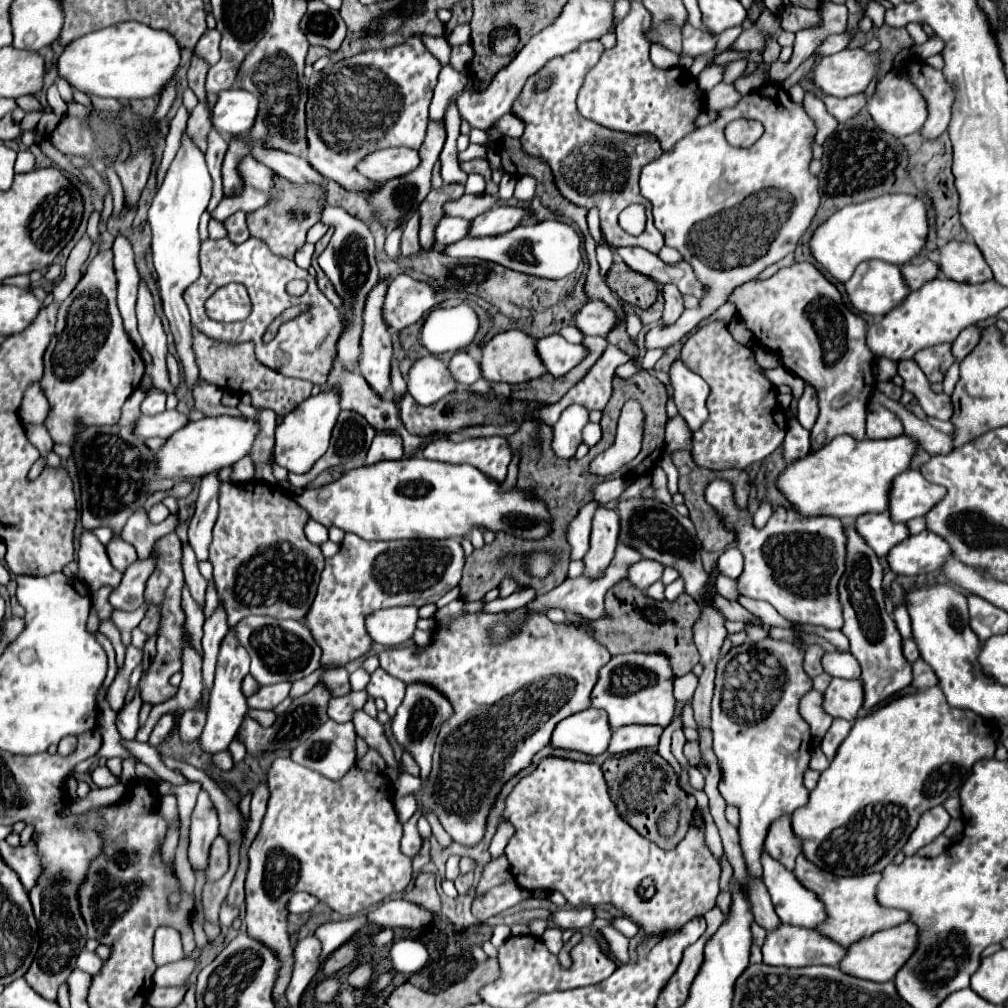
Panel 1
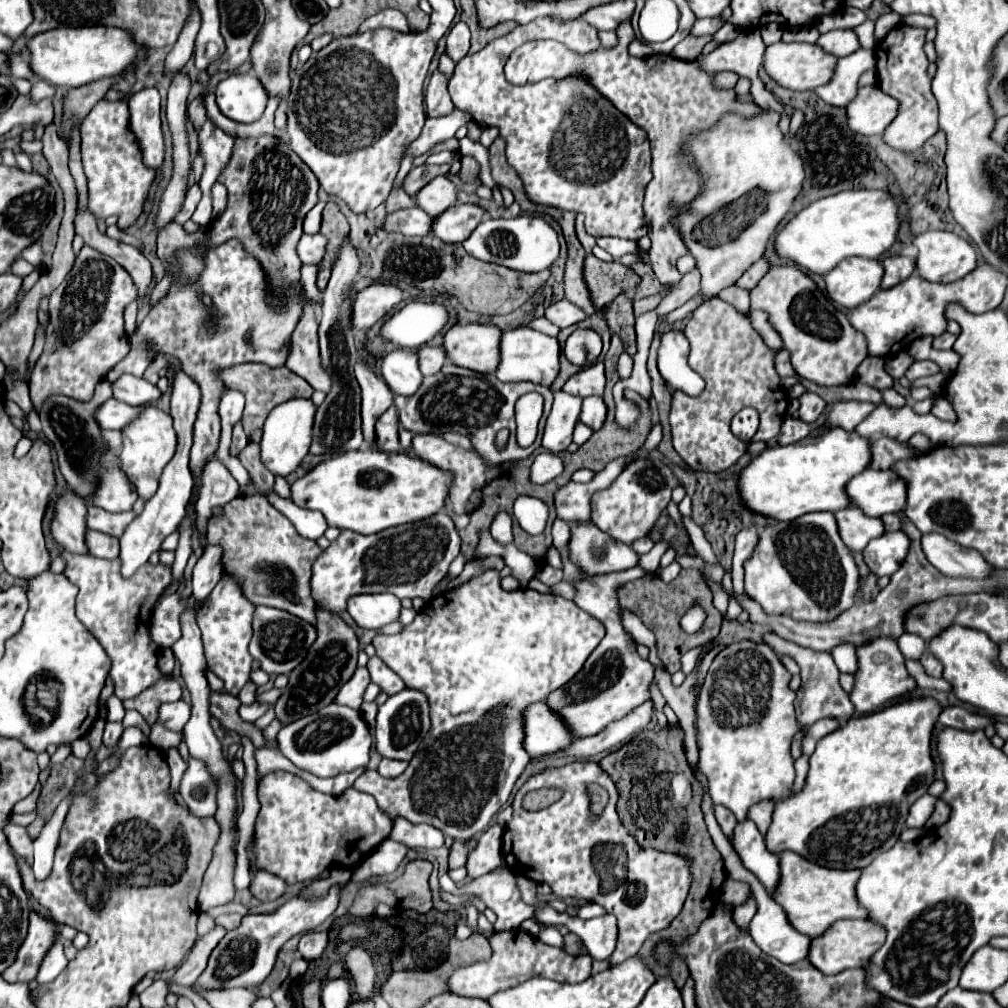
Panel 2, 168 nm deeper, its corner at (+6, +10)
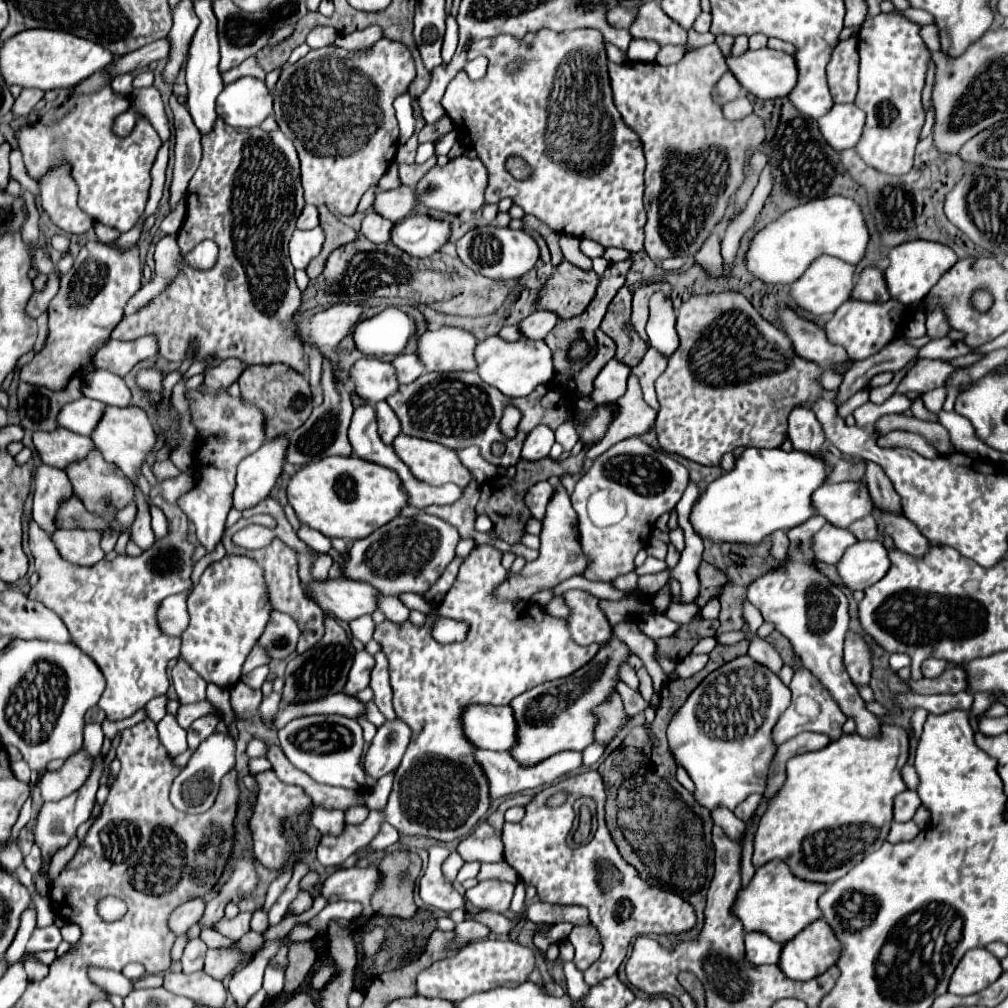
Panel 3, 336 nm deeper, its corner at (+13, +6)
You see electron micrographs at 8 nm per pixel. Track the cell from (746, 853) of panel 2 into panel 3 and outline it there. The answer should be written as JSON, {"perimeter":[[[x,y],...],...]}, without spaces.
{"perimeter":[[[717,806],[715,810],[711,810],[711,818],[715,824],[719,824],[725,830],[725,834],[729,834],[729,838],[739,838],[739,834],[743,834],[745,830],[745,822],[739,820],[725,806]]]}

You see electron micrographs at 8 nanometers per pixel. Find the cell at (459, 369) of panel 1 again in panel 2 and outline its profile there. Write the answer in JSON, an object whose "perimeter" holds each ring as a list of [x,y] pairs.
{"perimeter":[[[434,346],[420,348],[418,358],[420,358],[420,370],[422,370],[424,376],[438,374],[438,370],[442,370],[442,366],[448,362],[446,360],[446,350],[434,348]]]}

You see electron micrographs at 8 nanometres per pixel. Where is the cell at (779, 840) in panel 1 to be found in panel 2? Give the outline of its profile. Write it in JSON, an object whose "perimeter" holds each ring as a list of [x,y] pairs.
{"perimeter":[[[770,800],[758,802],[756,806],[750,808],[748,818],[758,826],[760,834],[766,834],[766,832],[768,832],[770,822],[772,822],[772,812],[774,812],[774,802],[770,802]]]}

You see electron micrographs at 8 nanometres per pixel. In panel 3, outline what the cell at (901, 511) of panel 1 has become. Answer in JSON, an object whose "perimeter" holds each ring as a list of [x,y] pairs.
{"perimeter":[[[839,482],[823,484],[813,494],[815,514],[823,516],[829,524],[847,528],[855,520],[871,514],[871,498],[865,484]]]}

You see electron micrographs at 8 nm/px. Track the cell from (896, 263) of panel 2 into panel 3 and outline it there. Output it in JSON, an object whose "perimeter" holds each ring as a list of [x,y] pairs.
{"perimeter":[[[865,268],[859,274],[859,282],[855,284],[855,288],[851,292],[851,298],[863,300],[863,302],[887,302],[889,292],[887,292],[883,270]]]}

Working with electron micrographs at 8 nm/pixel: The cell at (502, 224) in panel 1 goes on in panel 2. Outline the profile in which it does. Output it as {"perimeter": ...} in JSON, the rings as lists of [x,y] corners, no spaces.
{"perimeter":[[[454,204],[434,220],[432,234],[444,242],[464,242],[484,218],[486,210],[478,204]]]}

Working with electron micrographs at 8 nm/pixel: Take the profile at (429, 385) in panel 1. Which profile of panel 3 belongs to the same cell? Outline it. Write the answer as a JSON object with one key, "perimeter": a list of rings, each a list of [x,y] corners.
{"perimeter":[[[379,358],[357,360],[349,370],[349,384],[353,394],[363,398],[371,406],[395,394],[395,390],[399,388],[393,366]]]}

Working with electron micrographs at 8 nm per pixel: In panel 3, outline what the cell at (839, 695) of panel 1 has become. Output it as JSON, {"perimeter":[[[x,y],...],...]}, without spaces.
{"perimeter":[[[799,670],[795,672],[791,684],[789,684],[791,692],[793,692],[793,702],[791,706],[781,714],[779,722],[773,728],[773,742],[779,746],[783,742],[787,742],[789,738],[801,734],[801,732],[819,732],[819,734],[827,734],[831,740],[841,738],[841,726],[845,724],[847,716],[843,712],[839,712],[839,706],[831,700],[829,692],[821,686],[821,682],[809,672],[809,670]]]}

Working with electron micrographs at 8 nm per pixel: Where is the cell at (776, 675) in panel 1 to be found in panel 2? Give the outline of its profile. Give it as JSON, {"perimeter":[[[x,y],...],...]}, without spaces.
{"perimeter":[[[738,640],[720,650],[706,674],[698,696],[698,748],[700,748],[700,772],[708,778],[710,796],[716,804],[734,812],[738,822],[748,818],[750,806],[762,800],[790,798],[794,786],[794,760],[790,756],[790,744],[800,730],[794,710],[796,694],[788,690],[792,674],[784,668],[780,656],[764,642]]]}

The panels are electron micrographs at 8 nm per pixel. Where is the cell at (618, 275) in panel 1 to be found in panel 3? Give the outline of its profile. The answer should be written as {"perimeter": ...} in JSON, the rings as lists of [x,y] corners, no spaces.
{"perimeter":[[[561,262],[539,292],[537,310],[555,312],[559,318],[573,318],[591,302],[597,282],[599,278],[593,270],[585,272],[569,262]]]}

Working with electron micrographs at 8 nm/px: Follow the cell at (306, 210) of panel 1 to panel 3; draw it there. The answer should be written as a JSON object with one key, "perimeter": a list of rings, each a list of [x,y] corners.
{"perimeter":[[[221,118],[215,120],[215,130],[211,130],[211,134],[201,134],[201,146],[203,160],[187,188],[187,216],[177,234],[177,244],[185,254],[201,240],[209,238],[219,246],[217,264],[211,270],[181,268],[181,274],[169,284],[169,288],[139,312],[125,316],[115,326],[111,338],[135,340],[151,334],[159,342],[159,354],[171,362],[181,362],[189,342],[197,340],[197,360],[215,354],[217,358],[237,358],[247,366],[285,362],[297,372],[303,372],[307,366],[303,362],[303,342],[295,338],[295,324],[289,322],[301,304],[301,290],[295,284],[287,250],[295,230],[295,220],[303,210],[297,150],[281,130],[237,130],[227,126]]]}

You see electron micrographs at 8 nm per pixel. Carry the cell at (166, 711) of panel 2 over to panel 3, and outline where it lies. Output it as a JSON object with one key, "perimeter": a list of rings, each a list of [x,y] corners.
{"perimeter":[[[203,700],[203,702],[181,706],[179,712],[177,712],[177,722],[179,722],[181,728],[187,728],[193,720],[197,720],[201,716],[207,716],[207,714],[215,714],[215,716],[219,716],[223,720],[223,714],[209,700]]]}

